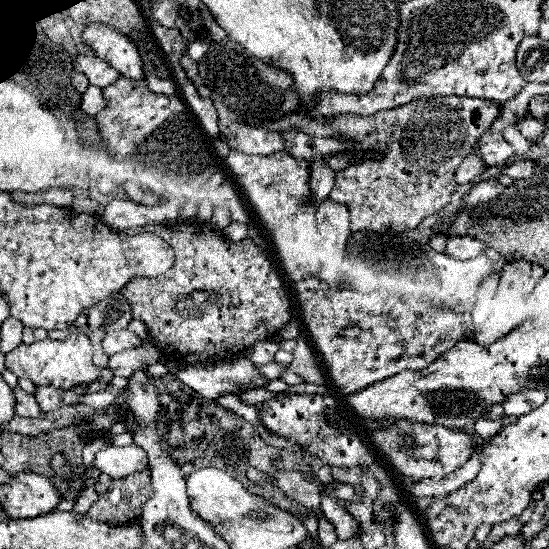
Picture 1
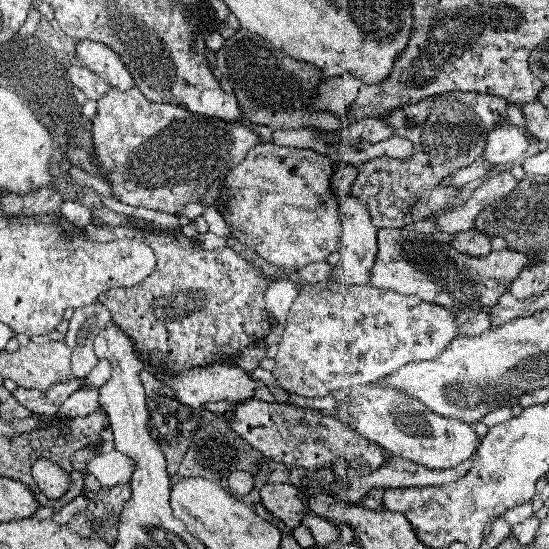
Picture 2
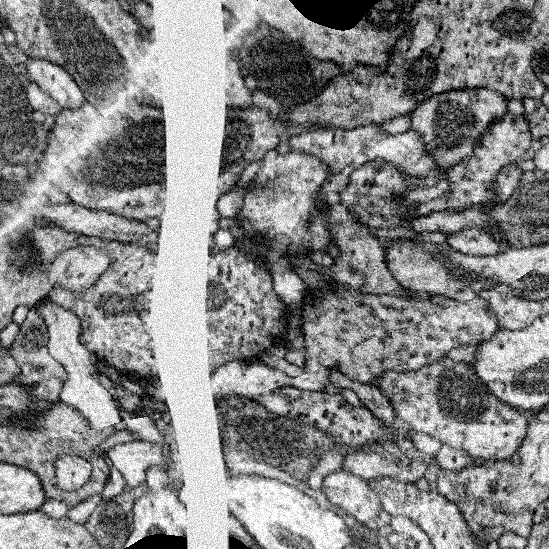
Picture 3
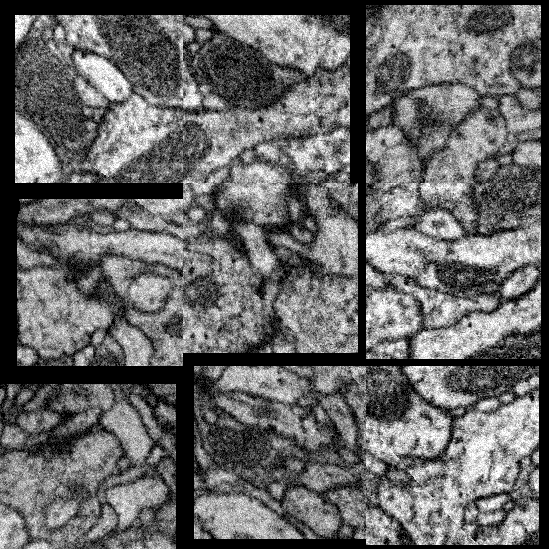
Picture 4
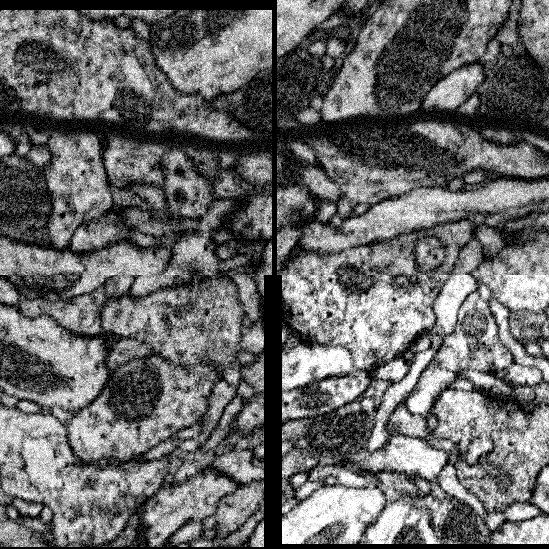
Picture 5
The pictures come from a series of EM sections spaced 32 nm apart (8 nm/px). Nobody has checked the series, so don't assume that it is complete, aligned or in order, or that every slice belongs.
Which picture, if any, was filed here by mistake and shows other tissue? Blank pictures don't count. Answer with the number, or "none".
none

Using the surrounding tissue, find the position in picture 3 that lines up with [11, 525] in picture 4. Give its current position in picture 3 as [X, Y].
[25, 486]

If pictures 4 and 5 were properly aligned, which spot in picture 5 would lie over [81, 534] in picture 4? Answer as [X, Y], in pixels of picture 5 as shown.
[477, 494]

